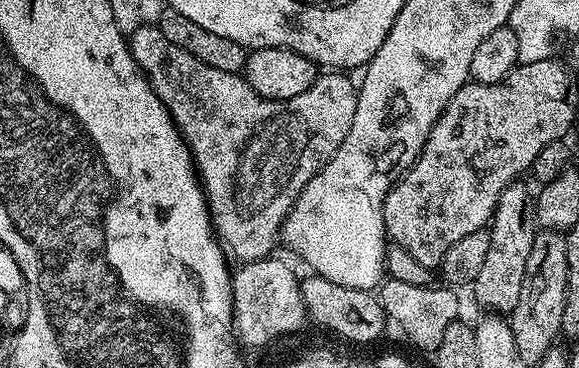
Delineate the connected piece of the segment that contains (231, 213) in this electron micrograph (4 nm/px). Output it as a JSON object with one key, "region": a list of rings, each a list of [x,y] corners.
{"region":[[[145,25],[129,34],[128,44],[142,74],[158,92],[158,98],[170,112],[194,157],[194,167],[210,208],[210,220],[214,222],[223,253],[231,262],[265,261],[275,252],[274,244],[279,244],[282,225],[302,188],[336,155],[340,143],[348,139],[358,102],[355,82],[350,82],[345,72],[326,71],[308,91],[300,91],[300,95],[292,99],[263,101],[259,93],[252,91],[245,76],[216,71],[216,67],[200,63],[200,59],[176,47],[176,43],[168,43],[157,25]]]}

